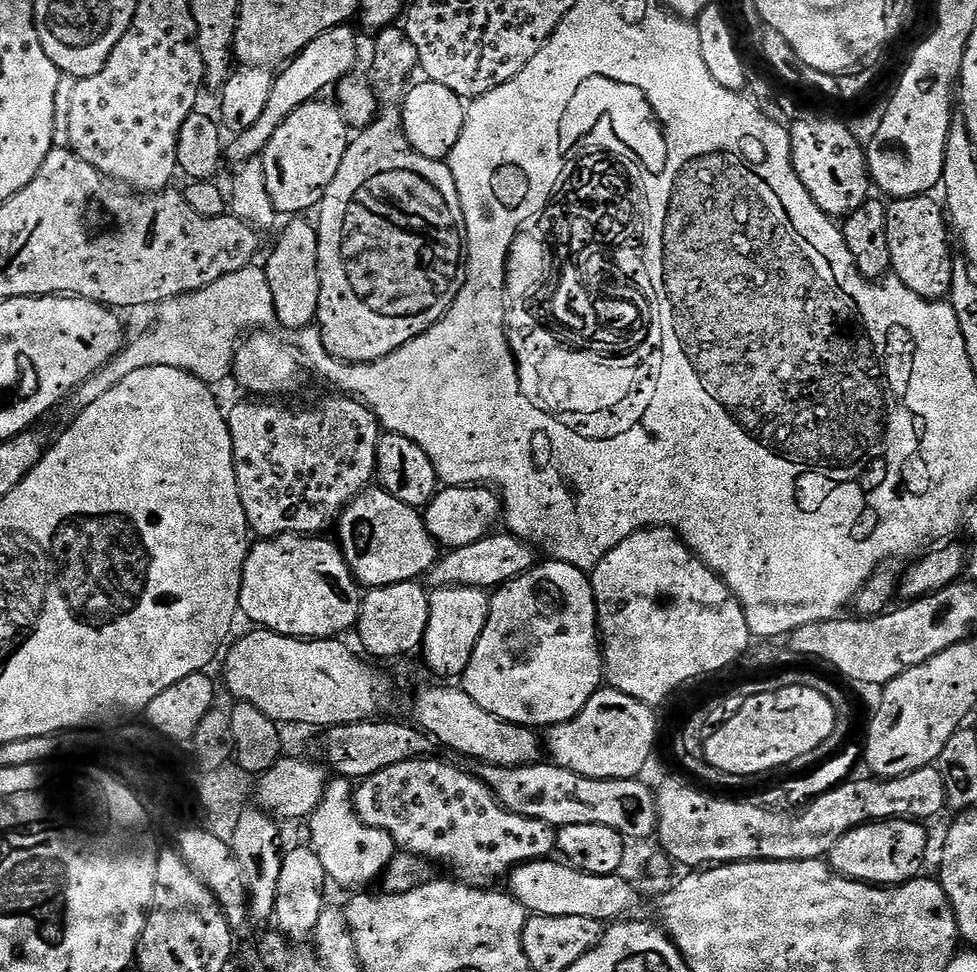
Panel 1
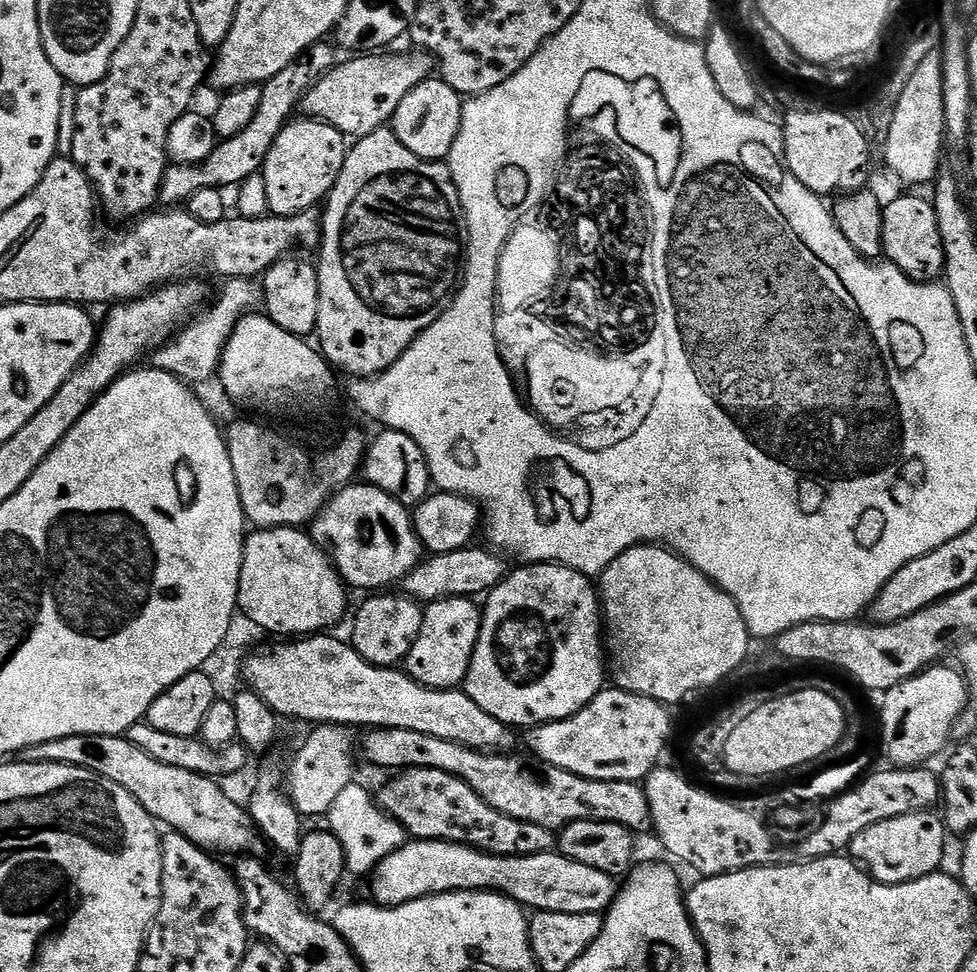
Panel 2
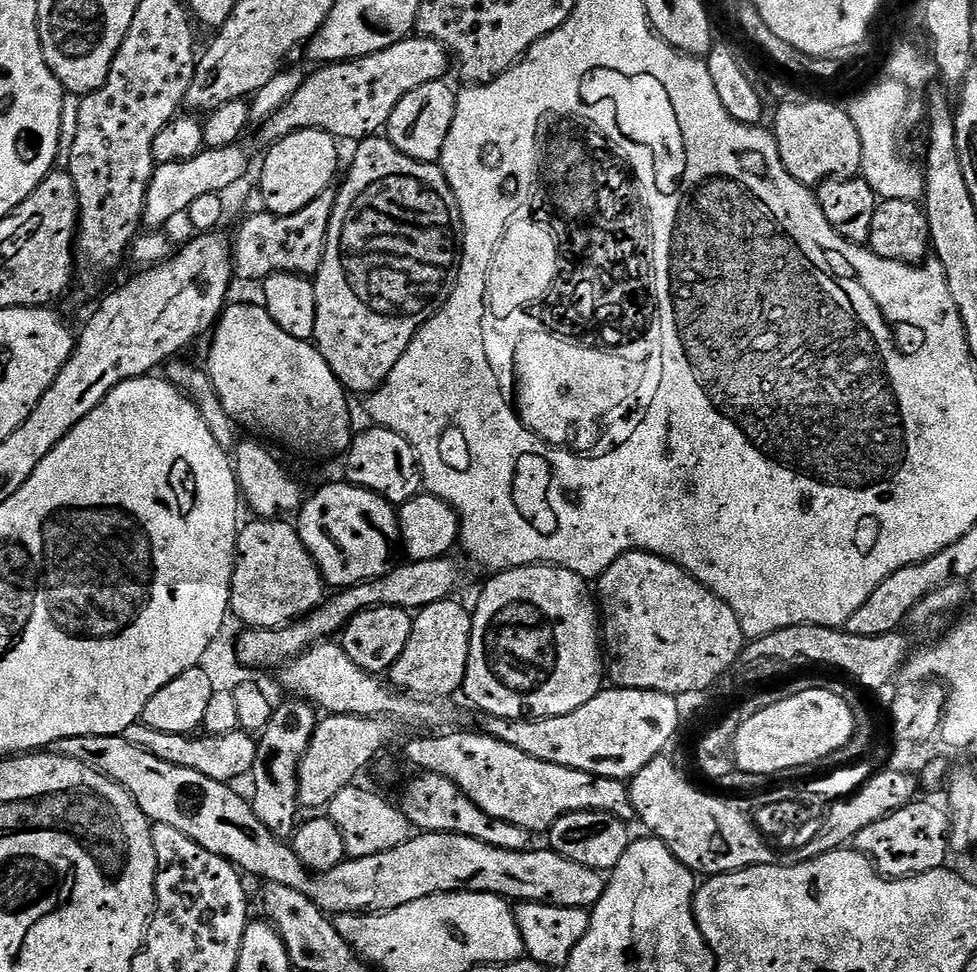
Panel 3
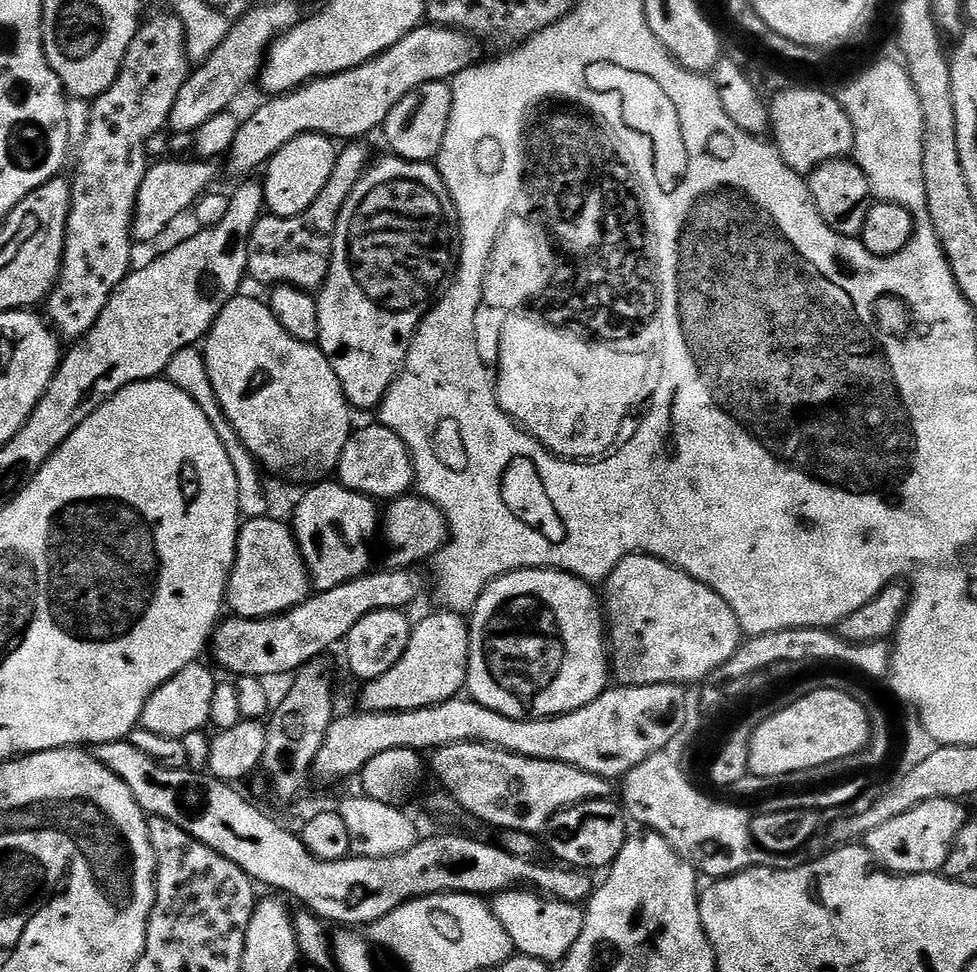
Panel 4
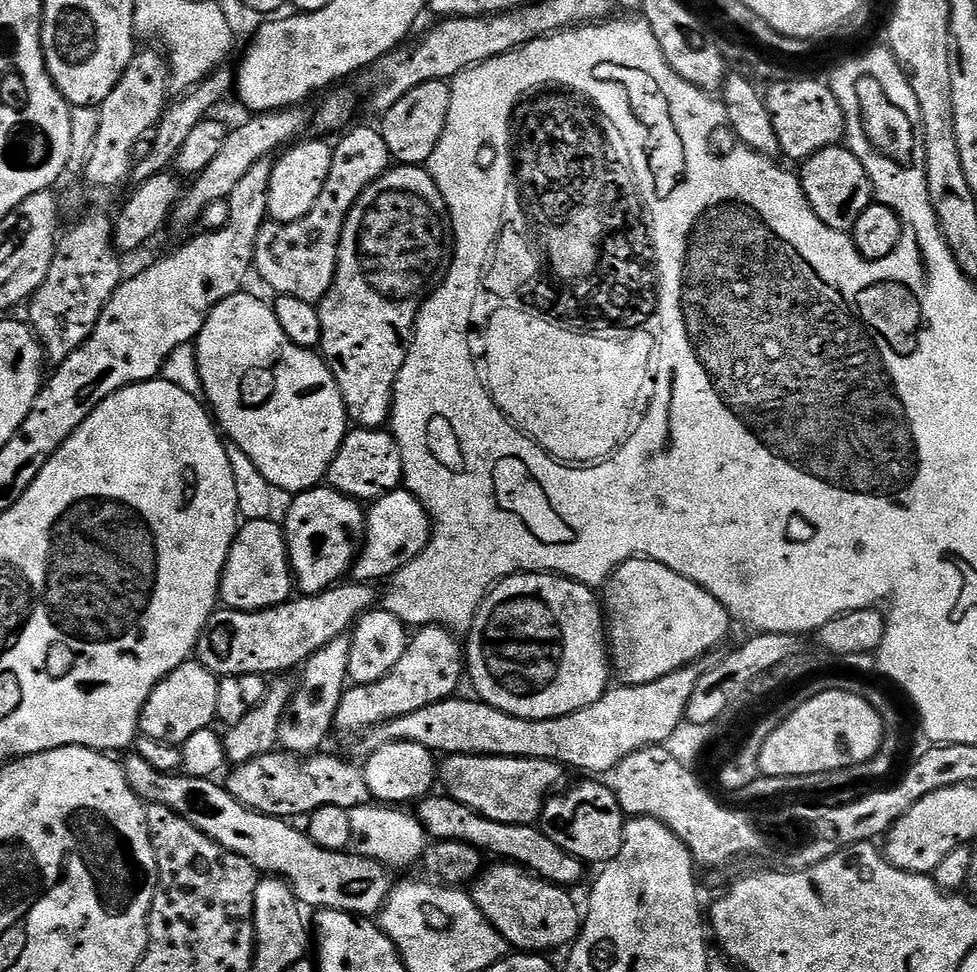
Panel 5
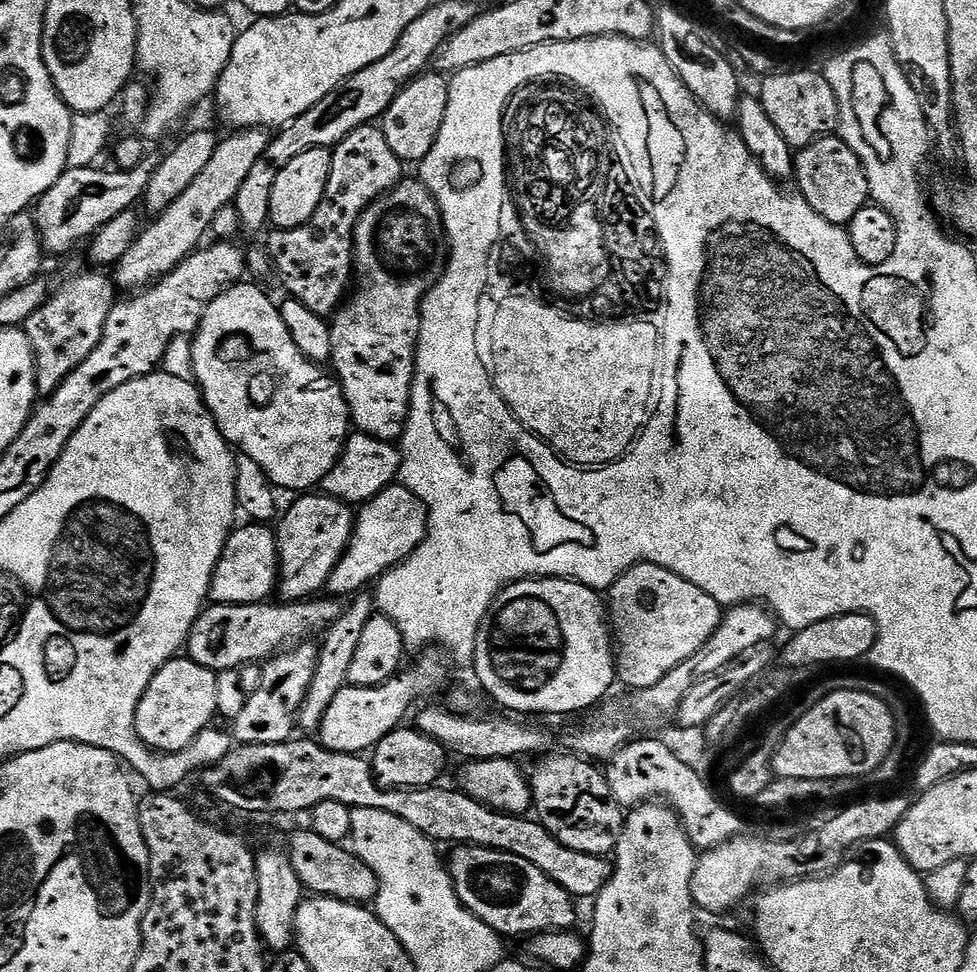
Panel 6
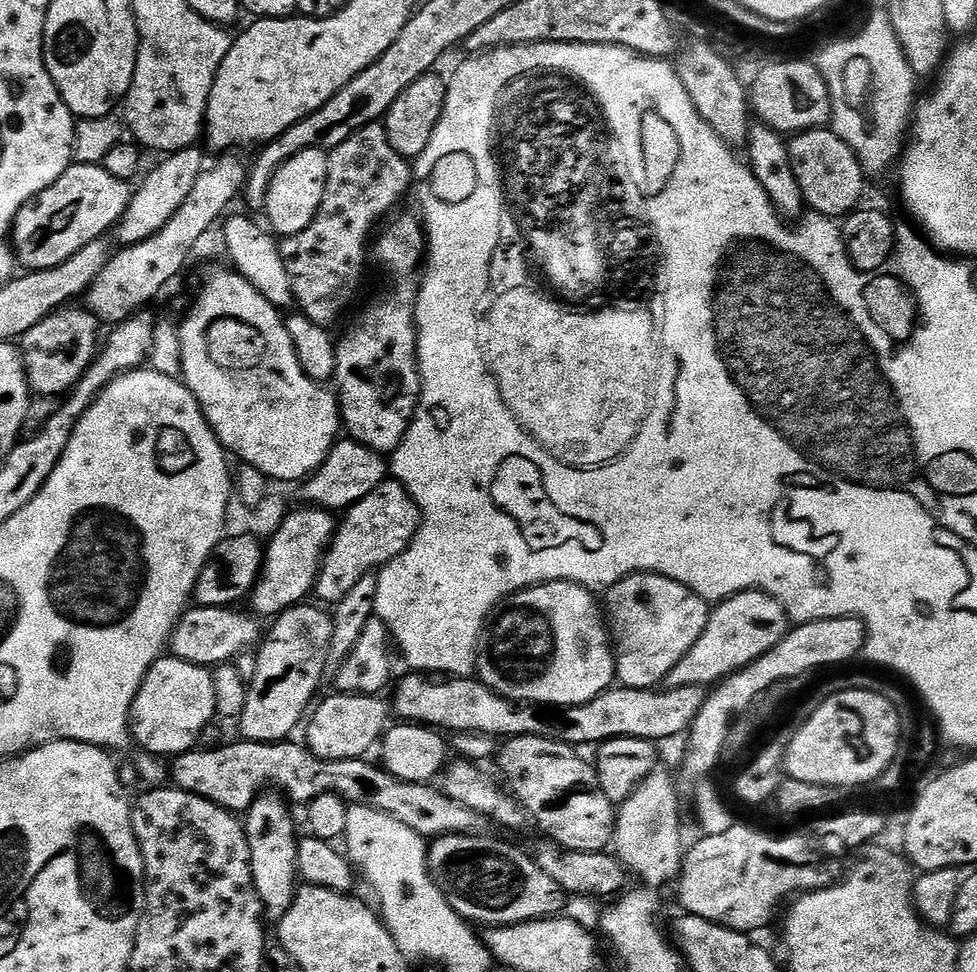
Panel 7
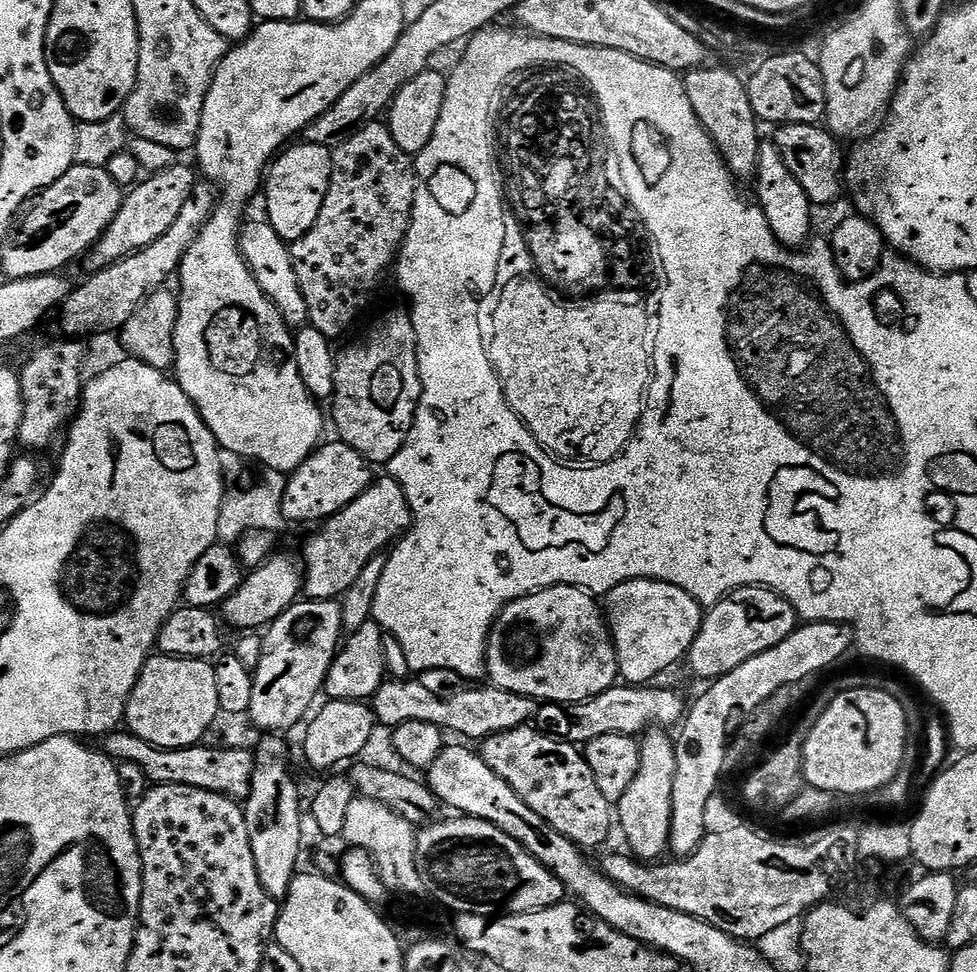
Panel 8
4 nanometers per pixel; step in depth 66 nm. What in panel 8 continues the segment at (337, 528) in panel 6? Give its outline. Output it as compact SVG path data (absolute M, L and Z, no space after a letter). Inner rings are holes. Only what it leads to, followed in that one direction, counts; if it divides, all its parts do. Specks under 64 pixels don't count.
M273 554L251 569L241 579L238 590L230 594L222 605L222 620L229 629L240 628L239 630L264 630L268 625L277 620L288 607L297 603L302 596L302 572L296 568L284 556Z

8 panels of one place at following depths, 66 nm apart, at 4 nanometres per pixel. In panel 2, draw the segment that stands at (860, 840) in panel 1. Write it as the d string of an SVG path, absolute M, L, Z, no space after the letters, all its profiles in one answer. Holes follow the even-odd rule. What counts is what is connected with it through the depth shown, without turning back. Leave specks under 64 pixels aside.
M935 811L911 812L866 826L848 843L847 855L879 884L905 884L937 871L944 860L944 821Z

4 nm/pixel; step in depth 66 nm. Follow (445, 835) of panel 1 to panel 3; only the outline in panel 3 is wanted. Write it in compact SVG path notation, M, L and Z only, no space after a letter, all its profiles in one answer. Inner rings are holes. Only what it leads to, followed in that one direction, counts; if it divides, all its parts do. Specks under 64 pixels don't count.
M433 772L417 775L417 780L408 784L404 797L398 800L398 807L408 819L409 825L420 832L441 832L442 834L462 834L466 838L478 838L478 842L486 842L490 846L498 846L498 850L529 851L533 833L522 826L514 826L510 822L502 822L498 818L490 818L450 778L442 778Z

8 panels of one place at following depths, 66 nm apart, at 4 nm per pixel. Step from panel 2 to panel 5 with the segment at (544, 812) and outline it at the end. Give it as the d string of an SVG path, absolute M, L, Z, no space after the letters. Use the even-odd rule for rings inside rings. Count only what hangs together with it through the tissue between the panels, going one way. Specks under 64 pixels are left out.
M444 756L438 764L438 780L453 800L470 806L494 822L535 825L544 812L544 802L564 780L565 765L554 760L531 760L521 756Z

